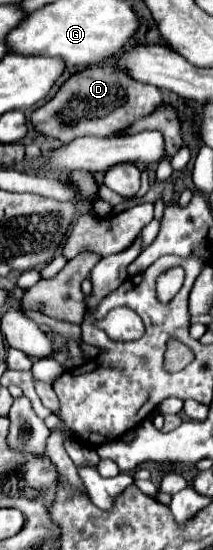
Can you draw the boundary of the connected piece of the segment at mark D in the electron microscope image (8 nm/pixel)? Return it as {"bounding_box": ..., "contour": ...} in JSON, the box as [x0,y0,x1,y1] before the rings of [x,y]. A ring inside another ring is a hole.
{"bounding_box":[30,66,162,144],"contour":[[[112,66],[86,68],[82,72],[72,74],[60,86],[54,98],[50,98],[46,104],[42,104],[42,108],[32,112],[30,120],[34,128],[38,128],[44,134],[52,134],[54,138],[66,144],[86,134],[112,136],[122,128],[130,126],[134,120],[144,118],[146,114],[156,110],[158,104],[162,104],[162,96],[156,86],[134,82],[124,74],[116,74]],[[36,122],[40,122],[42,126],[36,126]]]}

